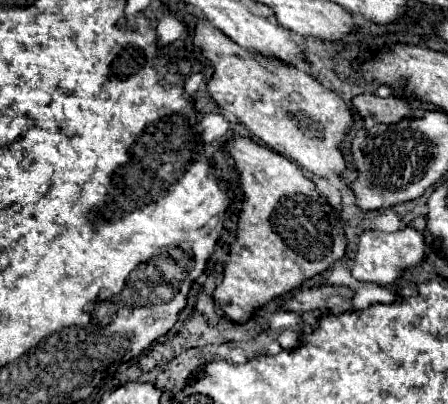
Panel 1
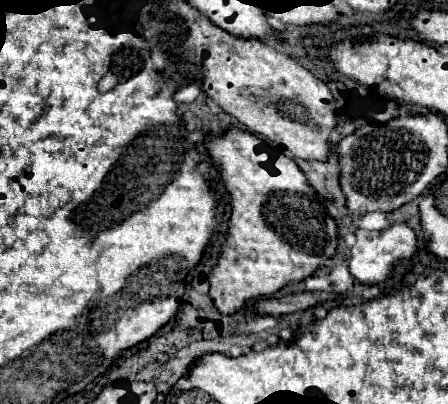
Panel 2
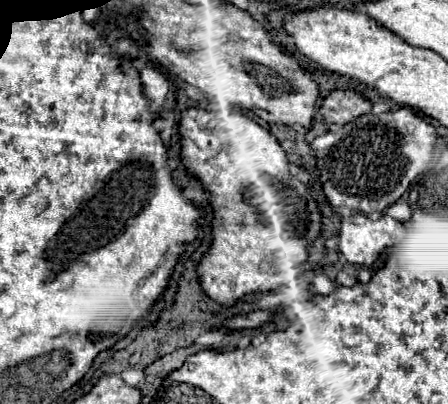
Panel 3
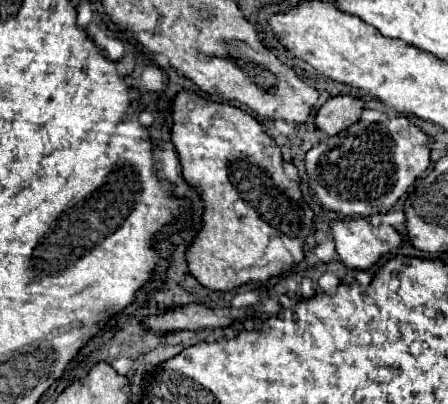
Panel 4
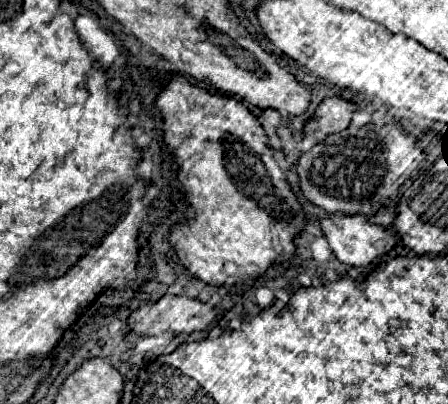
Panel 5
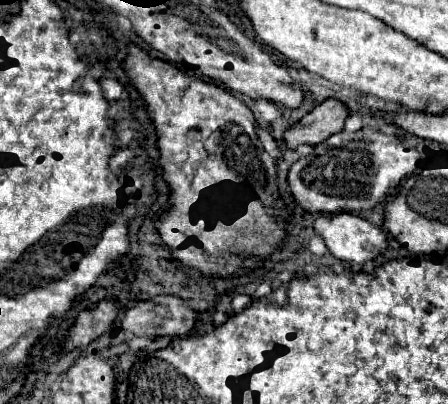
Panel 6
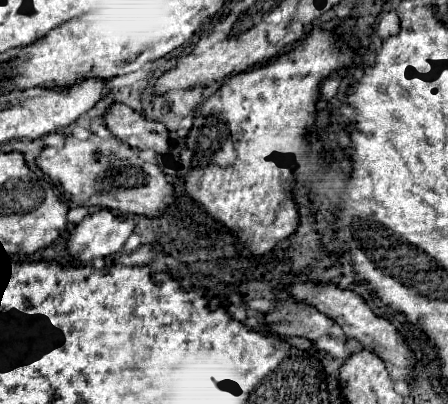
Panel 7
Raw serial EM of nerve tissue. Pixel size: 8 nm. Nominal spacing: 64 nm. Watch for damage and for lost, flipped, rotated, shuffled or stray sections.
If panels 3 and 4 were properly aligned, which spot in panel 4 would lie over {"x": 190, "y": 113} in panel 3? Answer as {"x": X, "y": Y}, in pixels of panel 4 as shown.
{"x": 187, "y": 107}

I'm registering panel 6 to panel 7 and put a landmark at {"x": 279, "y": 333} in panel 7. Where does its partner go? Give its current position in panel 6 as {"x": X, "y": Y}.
{"x": 168, "y": 333}

